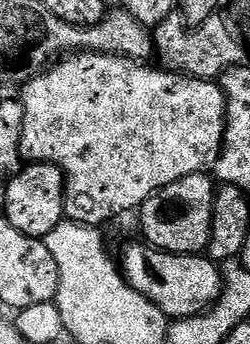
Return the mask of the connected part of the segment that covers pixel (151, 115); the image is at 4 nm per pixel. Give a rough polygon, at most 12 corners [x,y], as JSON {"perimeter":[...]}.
{"perimeter":[[76,52],[21,85],[23,161],[106,226],[221,154],[213,80]]}

